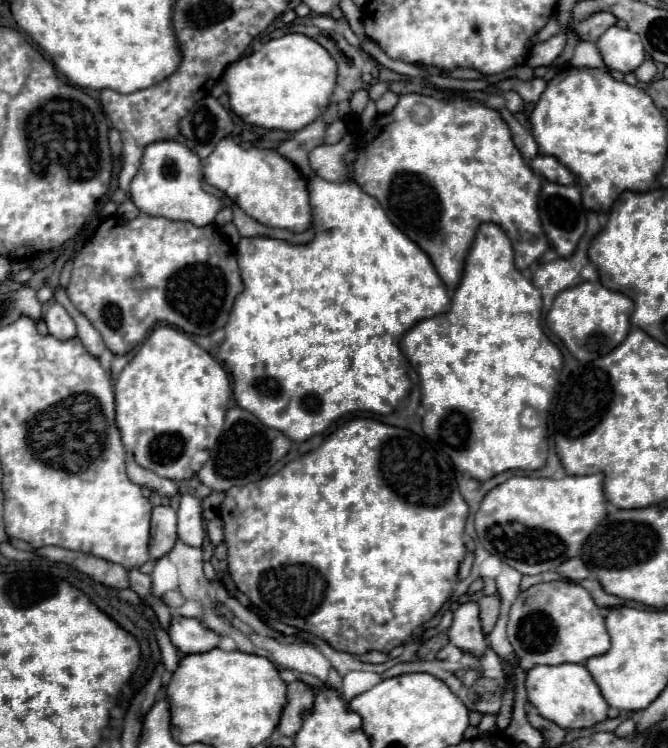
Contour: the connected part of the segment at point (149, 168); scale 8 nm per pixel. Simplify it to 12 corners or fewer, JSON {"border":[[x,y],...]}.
{"border":[[178,141],[144,149],[130,199],[148,215],[214,221],[220,199]]}

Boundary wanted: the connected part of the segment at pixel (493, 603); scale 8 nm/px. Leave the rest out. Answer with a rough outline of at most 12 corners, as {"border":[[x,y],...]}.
{"border":[[482,597],[480,621],[482,631],[488,635],[498,619],[498,597]]}

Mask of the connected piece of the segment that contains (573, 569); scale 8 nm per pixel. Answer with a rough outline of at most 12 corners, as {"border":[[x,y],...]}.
{"border":[[580,557],[564,561],[556,573],[576,583],[590,577]]}

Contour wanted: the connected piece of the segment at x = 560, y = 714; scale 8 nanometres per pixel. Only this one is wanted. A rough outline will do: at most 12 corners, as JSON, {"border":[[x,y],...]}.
{"border":[[580,663],[534,665],[526,695],[564,729],[606,719],[608,703]]}

